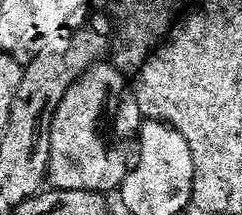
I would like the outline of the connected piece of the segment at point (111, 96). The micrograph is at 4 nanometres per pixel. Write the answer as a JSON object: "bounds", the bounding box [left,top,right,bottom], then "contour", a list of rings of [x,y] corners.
{"bounds":[46,60,141,194],"contour":[[[100,60],[95,65],[90,66],[83,75],[61,96],[61,104],[53,112],[53,120],[49,128],[49,160],[47,161],[46,181],[57,190],[92,190],[98,194],[103,194],[111,190],[118,191],[124,176],[129,169],[129,158],[123,155],[123,150],[119,146],[114,146],[111,142],[103,139],[103,134],[99,131],[99,121],[103,118],[106,110],[115,113],[115,119],[111,122],[111,130],[119,138],[127,138],[136,133],[141,121],[139,105],[134,94],[131,93],[130,85],[125,81],[124,75],[118,66],[107,60]]]}

